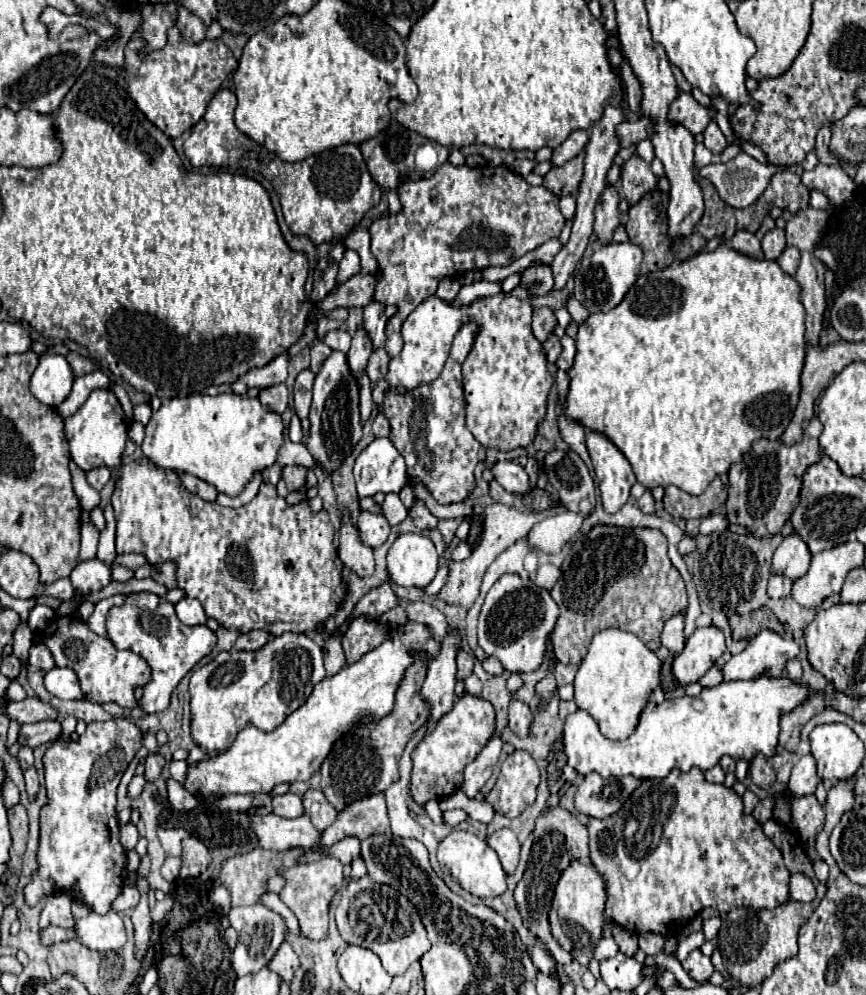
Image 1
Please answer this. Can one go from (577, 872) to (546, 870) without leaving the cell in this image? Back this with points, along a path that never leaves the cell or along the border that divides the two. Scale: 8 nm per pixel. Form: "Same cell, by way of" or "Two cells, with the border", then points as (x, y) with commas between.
Two cells, with the border (550, 925), (549, 912), (552, 908), (555, 888), (562, 873), (569, 867), (572, 861), (588, 861)

